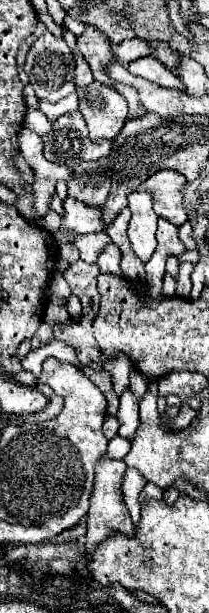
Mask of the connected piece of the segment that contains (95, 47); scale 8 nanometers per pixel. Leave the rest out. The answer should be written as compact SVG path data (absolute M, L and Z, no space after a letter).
M87 26L85 34L77 38L77 46L79 46L81 54L85 56L85 60L89 62L89 66L95 74L95 80L105 78L105 66L115 60L109 38L95 26Z

